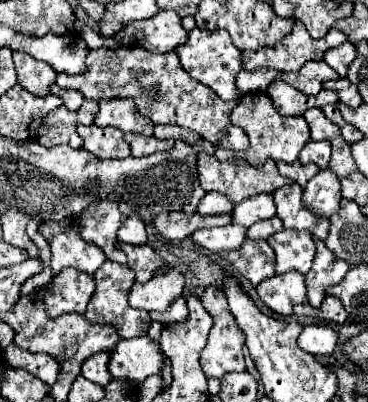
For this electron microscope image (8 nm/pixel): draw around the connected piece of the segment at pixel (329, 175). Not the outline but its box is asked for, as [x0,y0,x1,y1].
[303,168,341,218]

